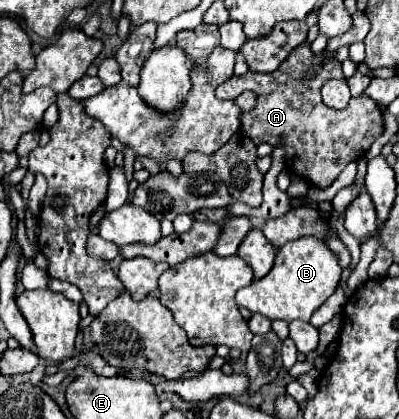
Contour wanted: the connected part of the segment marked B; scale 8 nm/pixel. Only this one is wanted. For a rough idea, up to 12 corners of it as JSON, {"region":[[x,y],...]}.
{"region":[[301,237],[277,249],[267,277],[237,305],[309,321],[335,293],[339,259]]}

